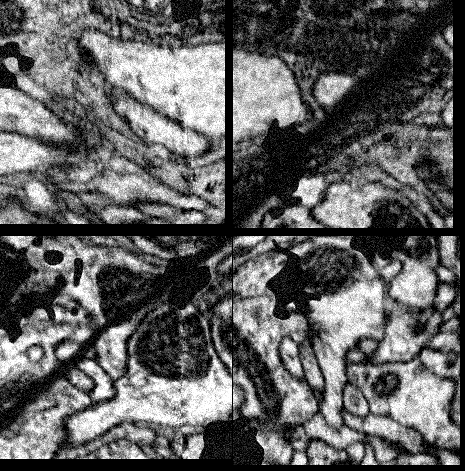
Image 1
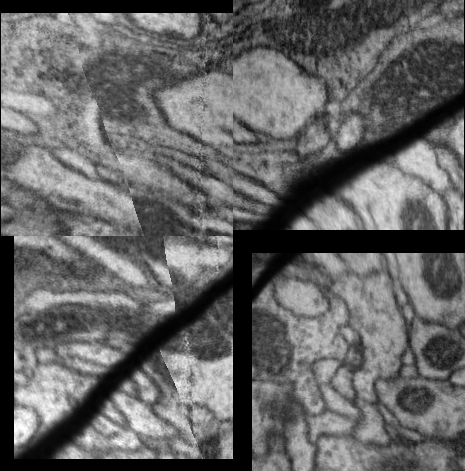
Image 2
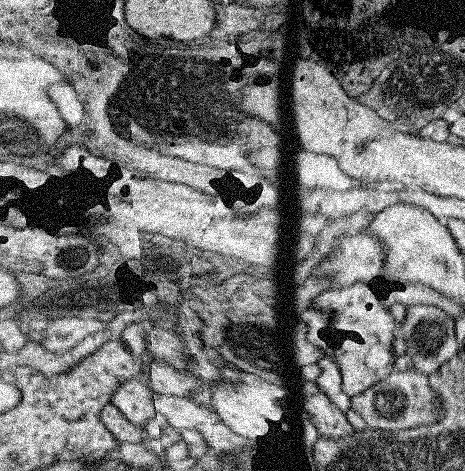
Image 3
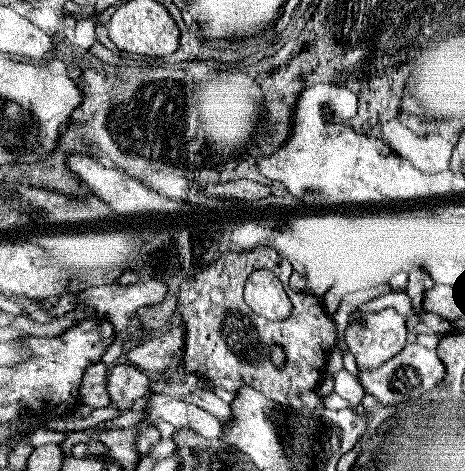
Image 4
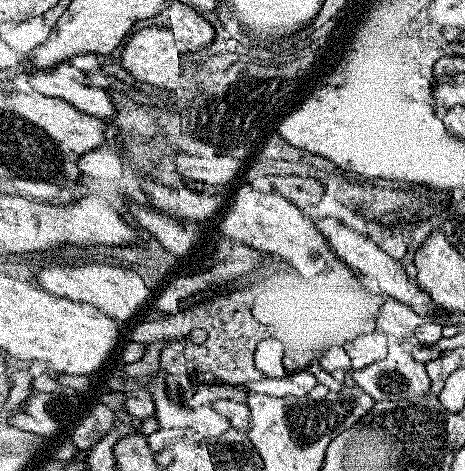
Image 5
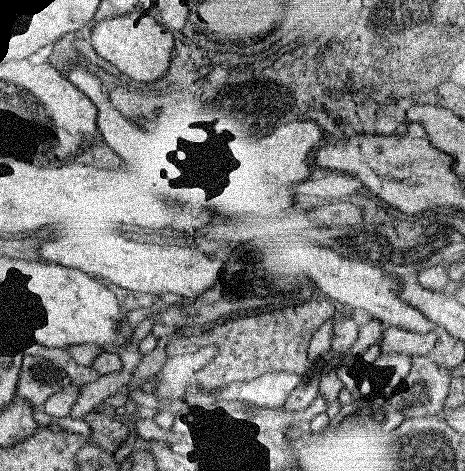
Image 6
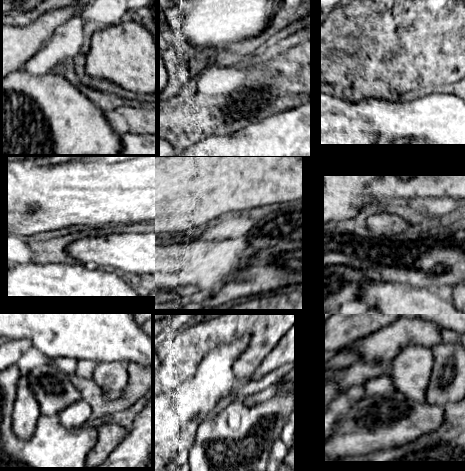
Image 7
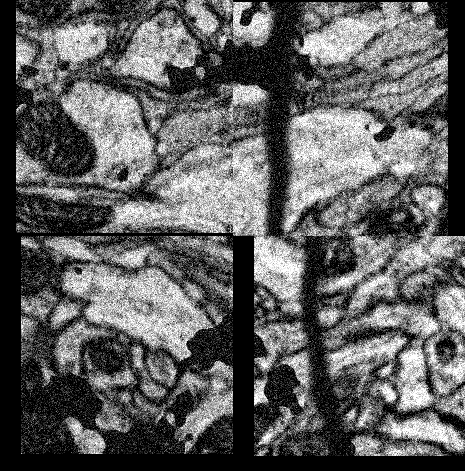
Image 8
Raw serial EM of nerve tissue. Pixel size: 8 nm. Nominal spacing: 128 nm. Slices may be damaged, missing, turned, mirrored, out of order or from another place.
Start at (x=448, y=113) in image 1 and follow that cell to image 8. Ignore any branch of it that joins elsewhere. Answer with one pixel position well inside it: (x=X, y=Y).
(x=428, y=199)

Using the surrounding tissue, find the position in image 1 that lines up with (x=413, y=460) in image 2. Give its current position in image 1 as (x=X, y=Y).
(x=378, y=451)

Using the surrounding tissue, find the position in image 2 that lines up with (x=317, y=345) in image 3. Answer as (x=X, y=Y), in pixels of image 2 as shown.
(x=355, y=339)

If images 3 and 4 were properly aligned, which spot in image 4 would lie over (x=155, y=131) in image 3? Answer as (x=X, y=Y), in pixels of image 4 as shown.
(x=131, y=149)

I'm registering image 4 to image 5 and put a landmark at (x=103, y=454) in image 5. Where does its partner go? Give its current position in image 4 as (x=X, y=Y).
(x=108, y=418)

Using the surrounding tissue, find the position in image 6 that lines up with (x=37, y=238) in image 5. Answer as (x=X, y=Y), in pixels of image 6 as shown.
(x=11, y=205)

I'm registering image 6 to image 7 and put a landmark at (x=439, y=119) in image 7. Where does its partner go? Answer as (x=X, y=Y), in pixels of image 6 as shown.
(x=422, y=129)

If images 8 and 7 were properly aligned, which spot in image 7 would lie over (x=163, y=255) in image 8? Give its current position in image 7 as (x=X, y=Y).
(x=124, y=267)

